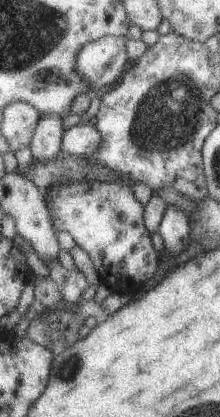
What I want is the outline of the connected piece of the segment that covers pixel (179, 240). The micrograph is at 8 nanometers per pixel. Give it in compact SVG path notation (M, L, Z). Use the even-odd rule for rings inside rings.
M166 206L164 218L158 228L158 234L164 240L165 252L178 256L190 244L190 224L188 216L176 206Z

